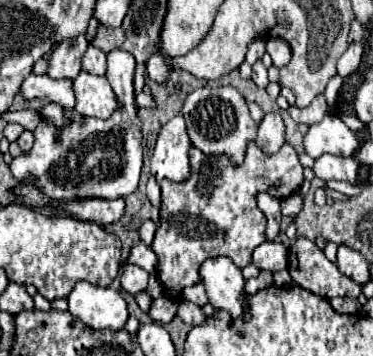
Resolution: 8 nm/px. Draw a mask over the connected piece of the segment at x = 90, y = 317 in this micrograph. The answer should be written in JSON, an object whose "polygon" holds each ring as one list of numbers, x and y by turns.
{"polygon":[[79,281,67,297,69,313,91,329,121,331,129,319,127,303,115,289]]}

